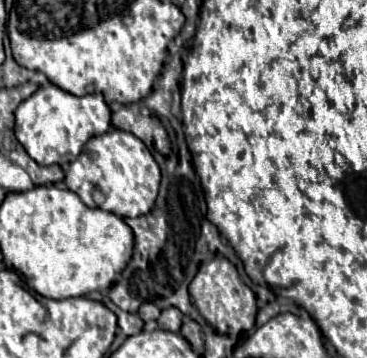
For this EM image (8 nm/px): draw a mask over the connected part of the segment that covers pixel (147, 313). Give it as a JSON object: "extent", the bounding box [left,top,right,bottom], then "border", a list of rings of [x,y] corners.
{"extent":[139,302,161,322],"border":[[[145,302],[145,304],[139,308],[139,316],[141,316],[145,322],[147,322],[147,320],[157,320],[159,314],[161,314],[161,310],[159,310],[155,304],[151,304],[151,302]]]}

